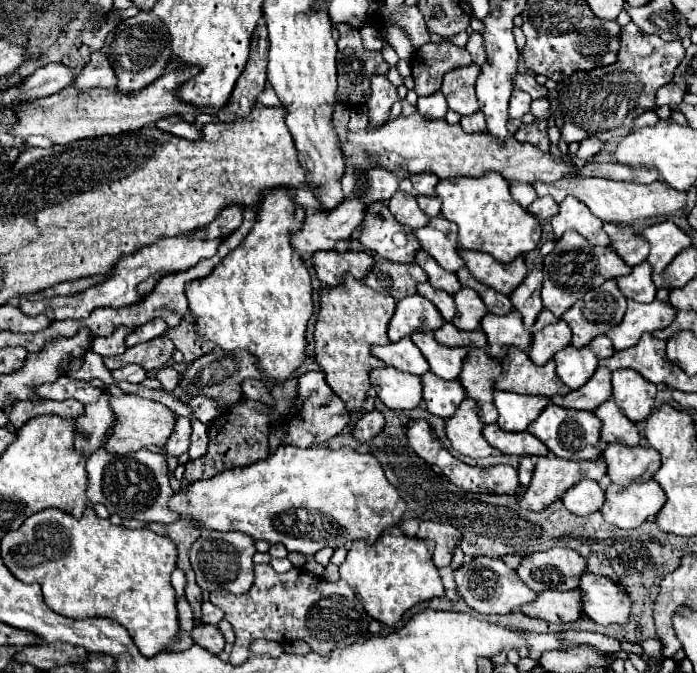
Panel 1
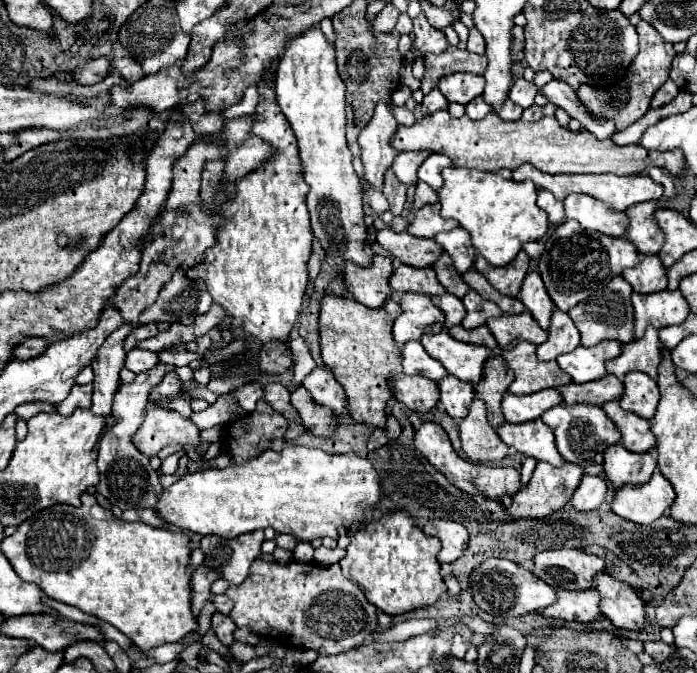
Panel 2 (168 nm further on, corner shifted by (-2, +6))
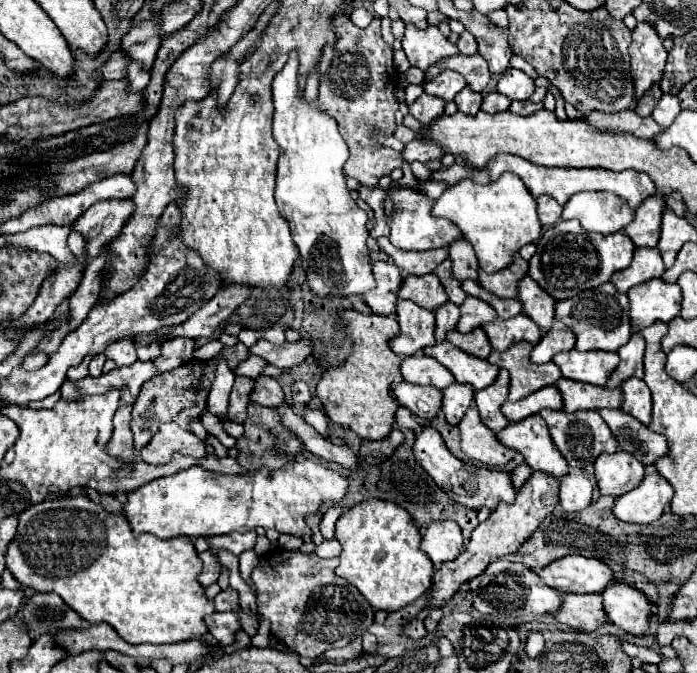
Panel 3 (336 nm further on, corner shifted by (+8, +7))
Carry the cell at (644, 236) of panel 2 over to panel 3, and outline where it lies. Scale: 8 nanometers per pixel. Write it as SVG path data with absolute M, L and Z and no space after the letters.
M655 194L635 208L633 222L625 228L625 234L633 240L637 248L641 246L657 246L659 232L661 232L661 214L665 208L665 198Z

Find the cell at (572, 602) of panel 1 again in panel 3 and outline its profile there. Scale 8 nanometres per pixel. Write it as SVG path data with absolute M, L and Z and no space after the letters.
M563 594L561 598L561 608L553 614L557 622L585 632L593 632L605 622L603 600L599 594Z

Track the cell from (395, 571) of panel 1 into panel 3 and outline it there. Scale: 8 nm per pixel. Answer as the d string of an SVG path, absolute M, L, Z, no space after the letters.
M365 500L353 506L337 520L335 538L343 548L335 574L353 584L375 610L401 610L433 586L433 562L419 548L421 534L409 514L393 502Z

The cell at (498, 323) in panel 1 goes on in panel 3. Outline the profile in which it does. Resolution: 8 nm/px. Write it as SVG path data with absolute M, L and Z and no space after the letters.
M525 314L513 316L509 320L493 320L481 328L485 330L491 346L499 352L511 348L513 344L517 344L521 340L525 340L529 344L537 344L541 340L539 328Z

